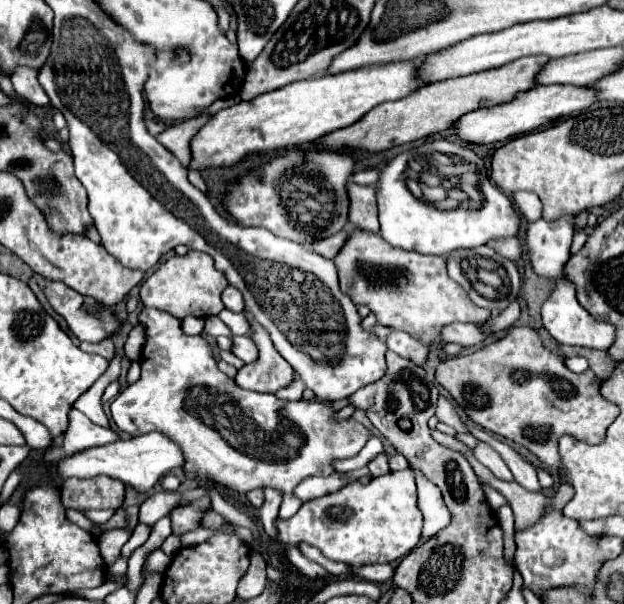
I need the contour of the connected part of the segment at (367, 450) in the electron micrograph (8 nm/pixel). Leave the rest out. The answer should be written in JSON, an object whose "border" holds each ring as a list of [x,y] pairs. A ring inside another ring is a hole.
{"border":[[[372,437],[366,447],[352,459],[346,459],[346,461],[336,461],[334,467],[336,471],[354,471],[354,469],[360,469],[360,467],[366,467],[374,457],[382,455],[384,453],[384,445],[378,437]]]}

